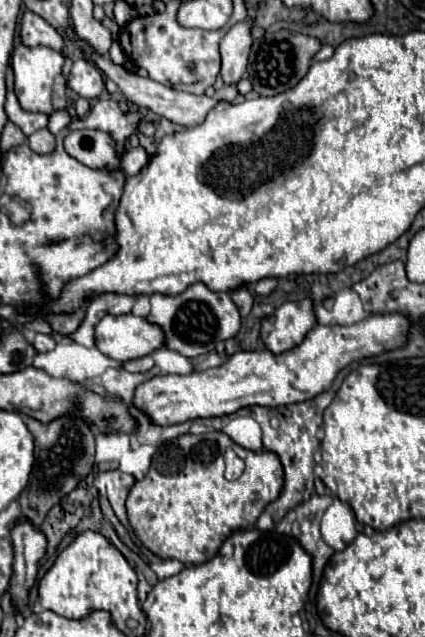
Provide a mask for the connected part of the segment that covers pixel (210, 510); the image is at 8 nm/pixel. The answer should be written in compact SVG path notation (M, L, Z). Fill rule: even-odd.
M210 429L200 435L186 433L158 447L156 455L152 457L150 471L146 473L144 479L136 481L128 493L126 513L136 537L154 555L158 555L160 559L178 559L184 565L202 565L218 553L220 545L234 531L250 529L256 525L256 519L266 509L266 505L276 501L276 497L280 495L280 485L284 485L284 467L280 465L276 453L264 449L262 451L244 449L236 445L226 433L216 429ZM234 447L246 467L238 479L228 481L224 477L224 451Z

